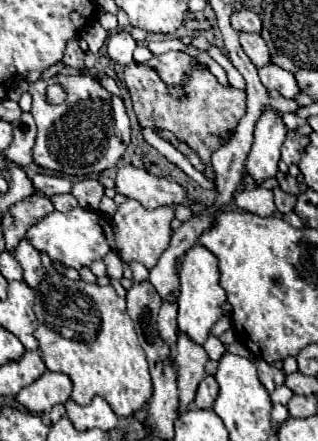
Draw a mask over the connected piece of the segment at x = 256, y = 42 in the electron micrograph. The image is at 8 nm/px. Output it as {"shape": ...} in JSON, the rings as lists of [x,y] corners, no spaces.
{"shape":[[[241,32],[239,34],[241,38],[241,48],[245,50],[245,54],[251,58],[251,62],[261,68],[261,66],[267,66],[271,62],[269,58],[269,50],[261,38],[261,34],[255,34],[255,32]]]}

